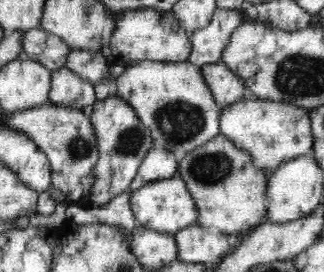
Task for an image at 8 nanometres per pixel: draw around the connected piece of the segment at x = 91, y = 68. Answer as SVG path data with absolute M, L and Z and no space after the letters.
M72 50L63 65L78 77L93 84L110 79L110 62L100 52Z

